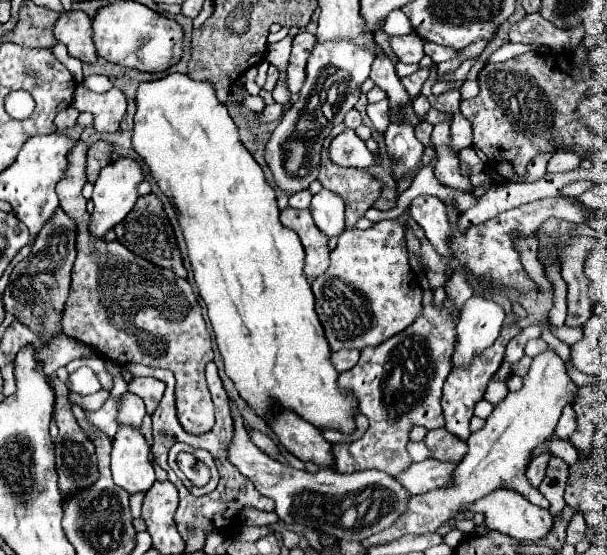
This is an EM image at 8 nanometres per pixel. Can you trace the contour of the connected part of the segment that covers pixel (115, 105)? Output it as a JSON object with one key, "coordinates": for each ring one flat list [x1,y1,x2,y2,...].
{"coordinates":[[78,87,72,105,78,111,88,111,94,115,94,129,98,133,116,133,120,119,126,113,126,97,116,87,106,93,92,93,84,87]]}

